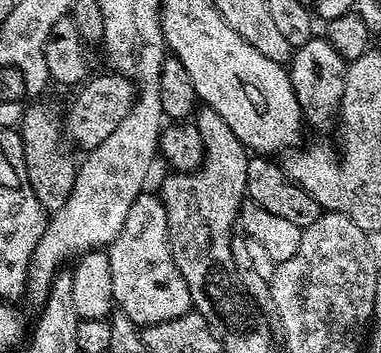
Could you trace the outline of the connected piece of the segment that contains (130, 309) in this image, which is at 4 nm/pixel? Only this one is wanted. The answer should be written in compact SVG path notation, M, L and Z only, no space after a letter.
M143 193L132 201L132 209L128 209L128 217L124 217L124 225L111 242L108 254L117 310L133 323L149 325L168 321L191 310L188 285L180 269L176 269L176 261L170 252L166 210L157 194Z

